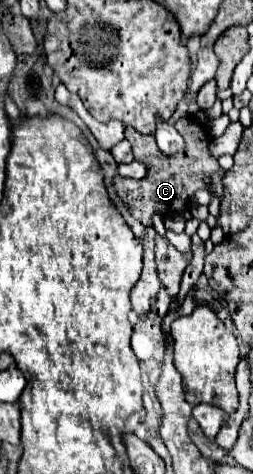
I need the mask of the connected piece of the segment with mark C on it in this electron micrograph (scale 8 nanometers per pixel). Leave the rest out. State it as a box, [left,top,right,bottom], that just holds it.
[114,117,224,227]

